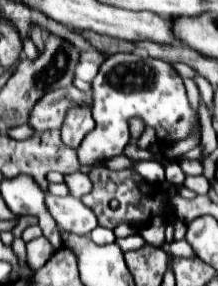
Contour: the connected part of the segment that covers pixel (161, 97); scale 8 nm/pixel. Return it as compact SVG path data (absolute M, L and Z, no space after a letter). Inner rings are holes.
M115 53L109 55L95 79L91 81L93 91L93 119L97 123L83 143L79 145L81 165L95 165L109 157L121 155L125 145L131 141L127 121L131 117L141 117L149 127L157 131L159 143L179 141L189 135L193 123L193 109L189 105L183 79L173 69L171 63L161 59L139 59L137 53ZM149 69L153 79L145 79L143 71Z

